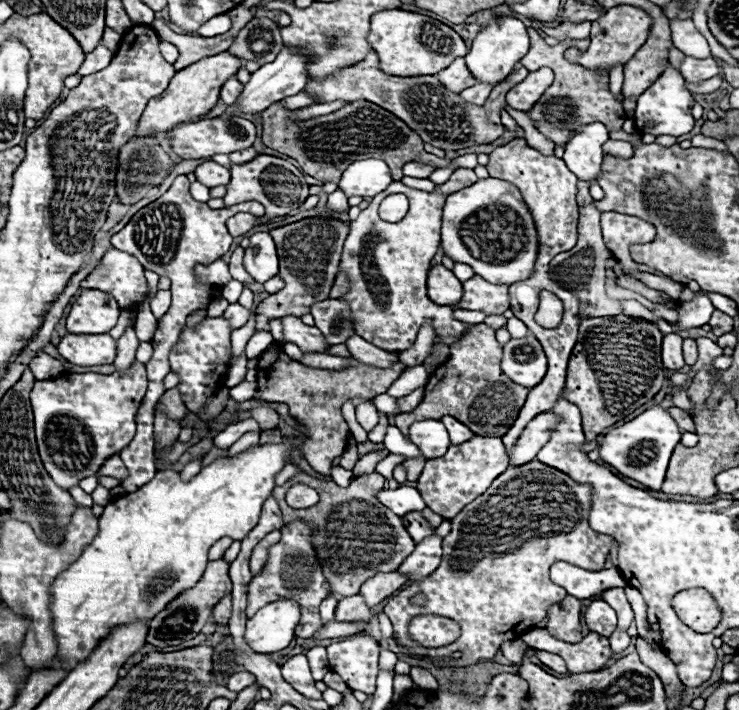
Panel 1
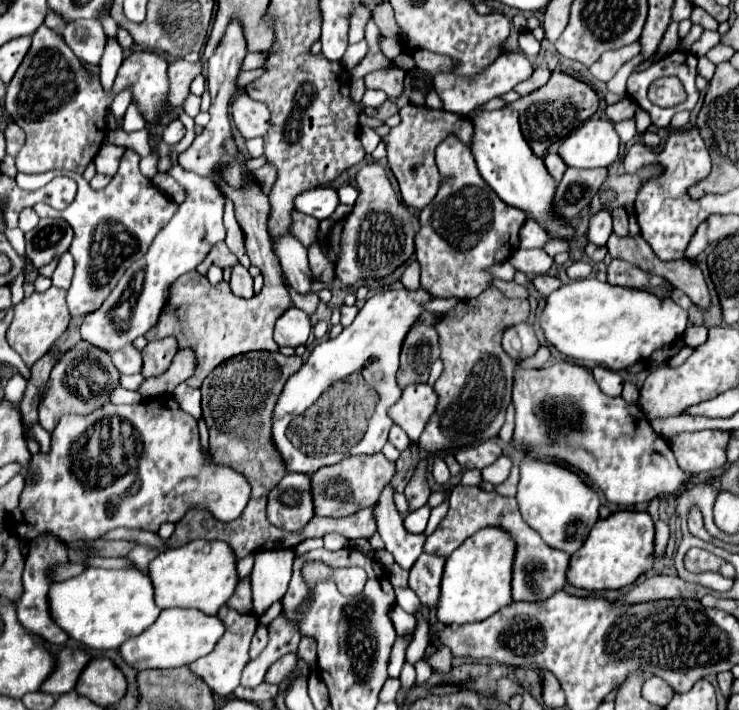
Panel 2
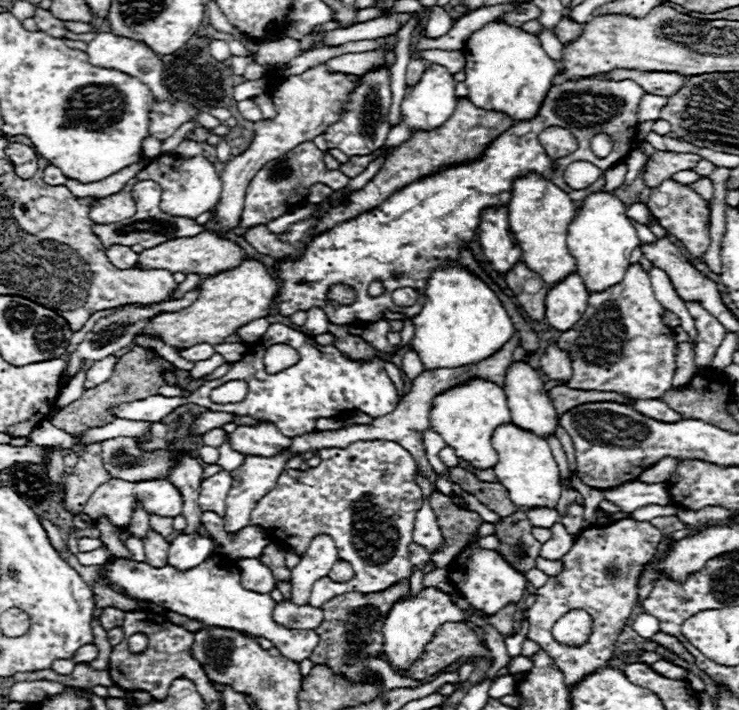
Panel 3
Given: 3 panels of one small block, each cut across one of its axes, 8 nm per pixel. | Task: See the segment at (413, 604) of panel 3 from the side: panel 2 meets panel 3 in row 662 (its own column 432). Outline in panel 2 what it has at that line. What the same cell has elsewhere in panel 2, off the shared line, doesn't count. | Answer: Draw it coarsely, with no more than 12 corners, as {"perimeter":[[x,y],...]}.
{"perimeter":[[412,384],[388,410],[416,442],[436,410],[428,384]]}

